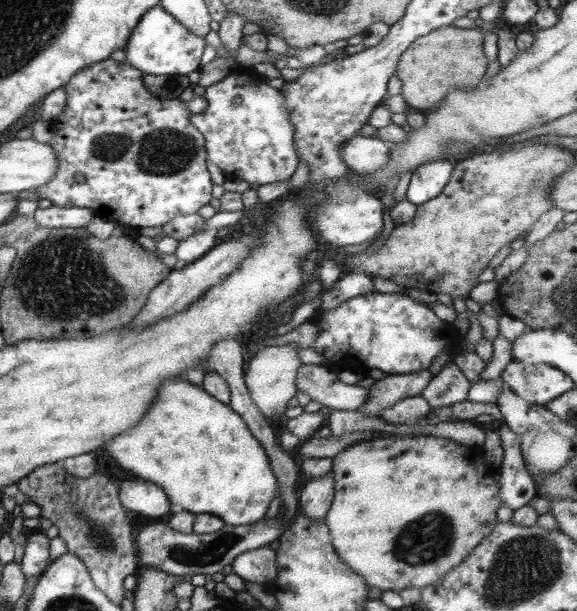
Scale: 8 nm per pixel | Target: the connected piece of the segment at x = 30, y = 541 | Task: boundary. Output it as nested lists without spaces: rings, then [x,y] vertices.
[[[40,533],[26,537],[23,555],[20,563],[22,575],[26,579],[38,580],[48,564],[49,540]]]

